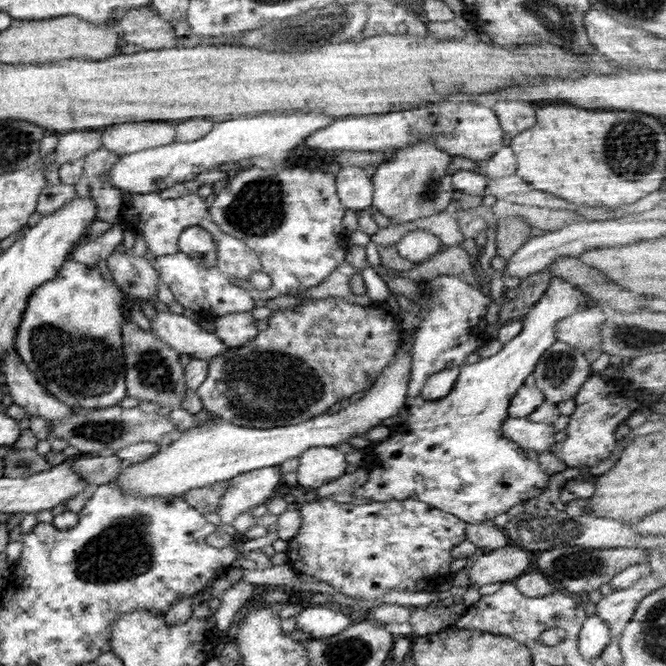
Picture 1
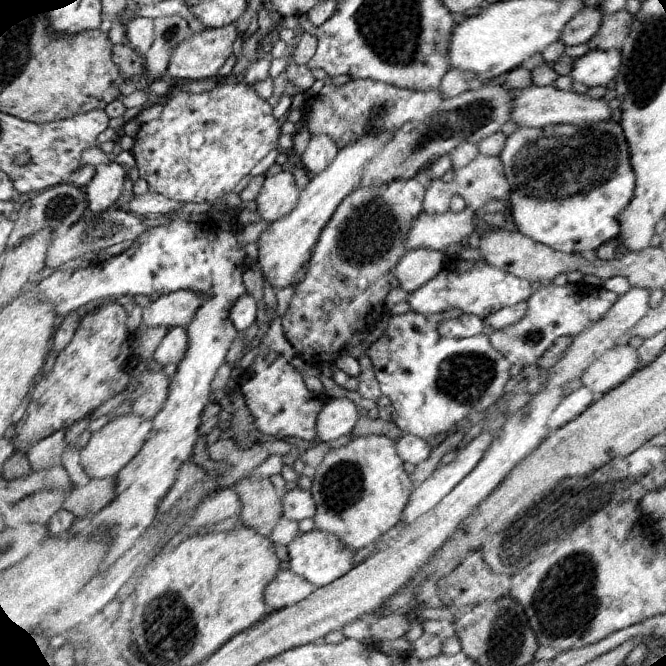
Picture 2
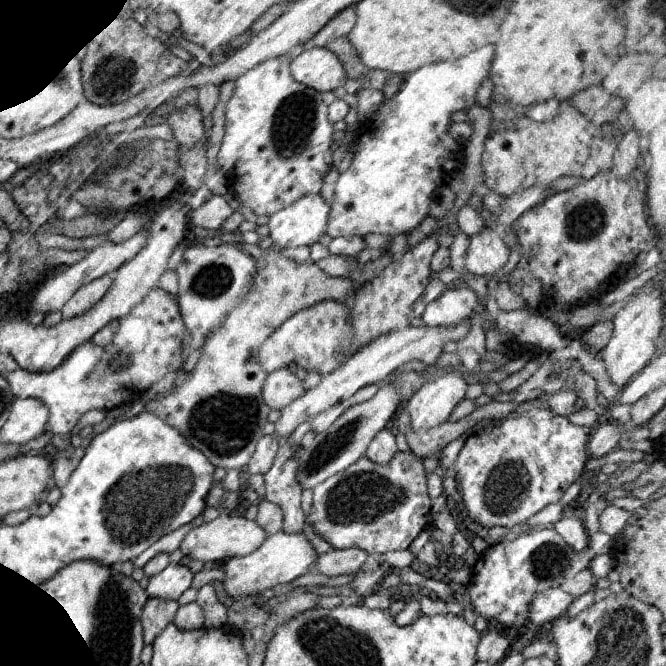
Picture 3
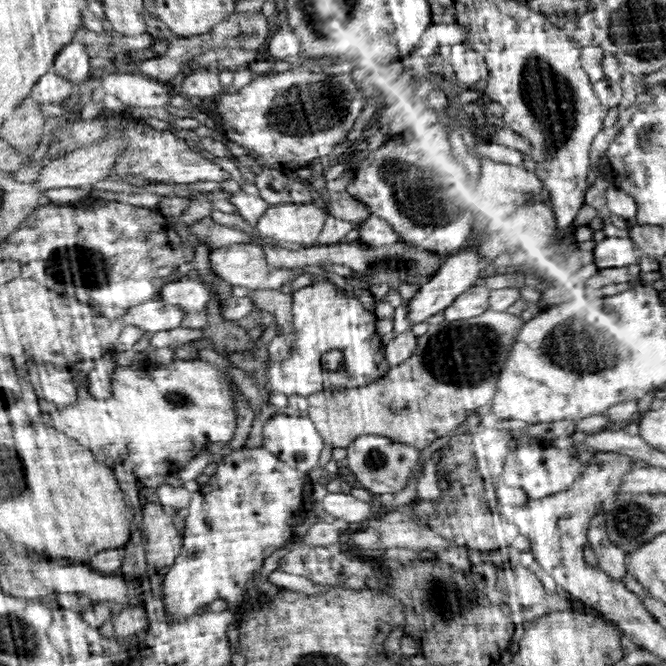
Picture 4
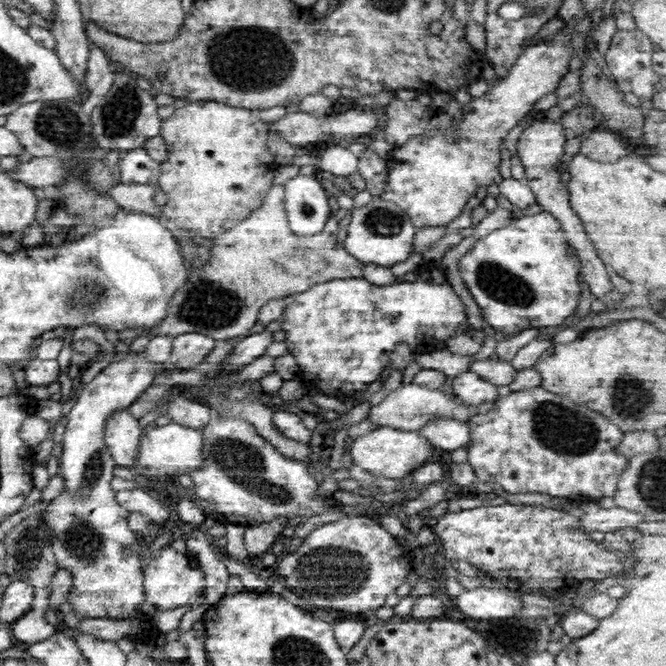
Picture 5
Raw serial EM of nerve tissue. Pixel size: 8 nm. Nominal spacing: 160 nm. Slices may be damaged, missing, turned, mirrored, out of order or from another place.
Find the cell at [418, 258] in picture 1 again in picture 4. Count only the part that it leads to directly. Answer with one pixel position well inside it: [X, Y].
[295, 439]

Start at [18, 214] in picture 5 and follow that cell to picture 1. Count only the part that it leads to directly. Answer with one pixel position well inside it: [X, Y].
[3, 203]

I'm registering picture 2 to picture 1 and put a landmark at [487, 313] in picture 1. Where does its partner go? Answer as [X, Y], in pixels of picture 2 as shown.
[242, 396]

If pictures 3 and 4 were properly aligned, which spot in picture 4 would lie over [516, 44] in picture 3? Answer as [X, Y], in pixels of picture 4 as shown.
[6, 412]

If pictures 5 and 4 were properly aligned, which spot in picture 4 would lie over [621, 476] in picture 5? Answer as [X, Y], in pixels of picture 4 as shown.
[25, 231]

